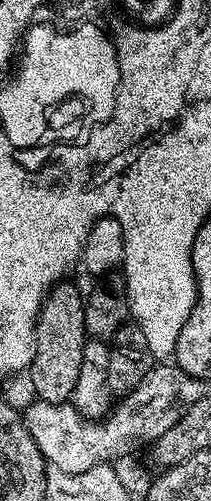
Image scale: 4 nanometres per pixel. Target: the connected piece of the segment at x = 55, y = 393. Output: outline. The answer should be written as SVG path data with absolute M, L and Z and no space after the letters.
M71 280L55 283L50 294L43 299L43 306L35 321L35 351L29 367L34 397L53 405L70 403L80 373L85 339L88 337L83 315L84 295Z

